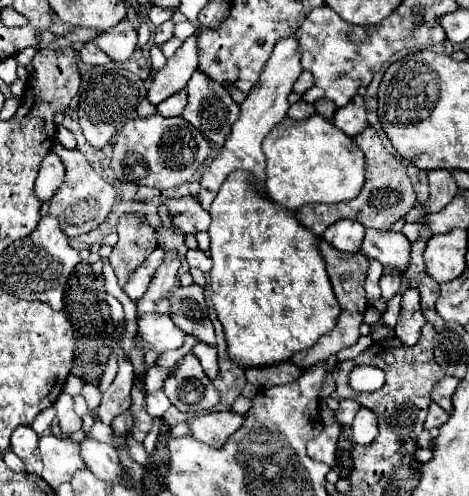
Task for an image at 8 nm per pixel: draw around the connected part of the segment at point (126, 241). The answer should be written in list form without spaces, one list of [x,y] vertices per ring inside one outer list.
[[[123,213],[117,223],[119,241],[109,255],[109,263],[123,287],[133,269],[137,269],[151,251],[157,249],[157,233],[143,213]]]

